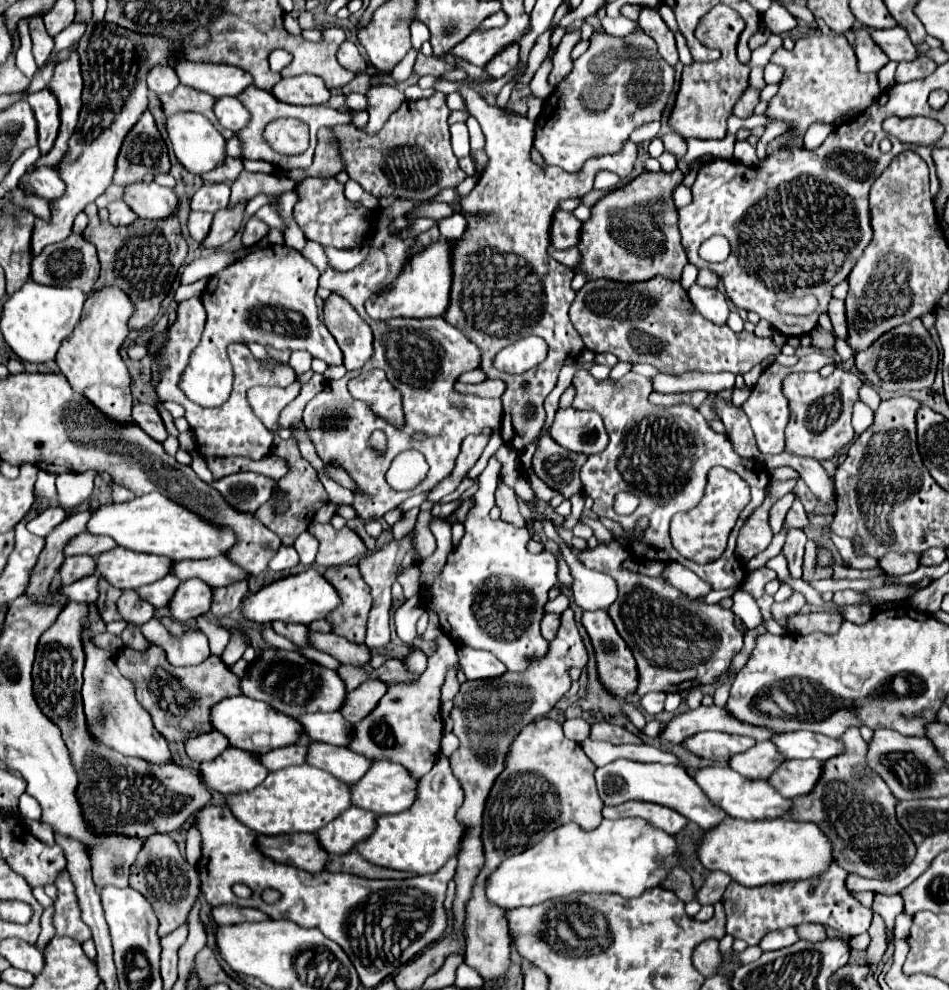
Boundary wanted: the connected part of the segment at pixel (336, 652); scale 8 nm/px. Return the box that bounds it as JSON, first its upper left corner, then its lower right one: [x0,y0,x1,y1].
[310,632,370,666]

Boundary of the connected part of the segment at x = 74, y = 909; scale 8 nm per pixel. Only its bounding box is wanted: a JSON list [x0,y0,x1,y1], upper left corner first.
[54,868,92,944]

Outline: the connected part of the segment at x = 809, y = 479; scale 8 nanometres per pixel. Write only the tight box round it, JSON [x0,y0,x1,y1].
[759,452,834,502]

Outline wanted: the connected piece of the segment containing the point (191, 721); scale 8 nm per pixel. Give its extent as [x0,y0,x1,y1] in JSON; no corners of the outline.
[116,646,240,742]

